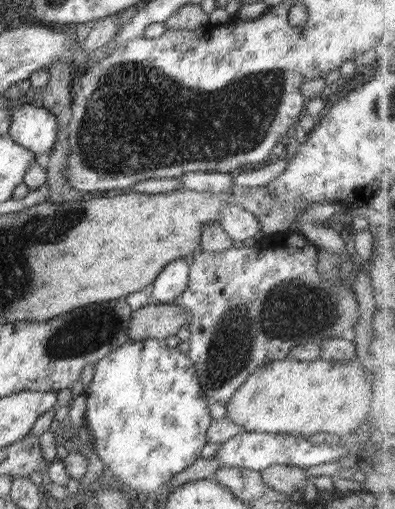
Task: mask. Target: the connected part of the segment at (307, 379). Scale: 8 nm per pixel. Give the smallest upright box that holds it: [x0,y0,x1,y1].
[226,358,377,439]

